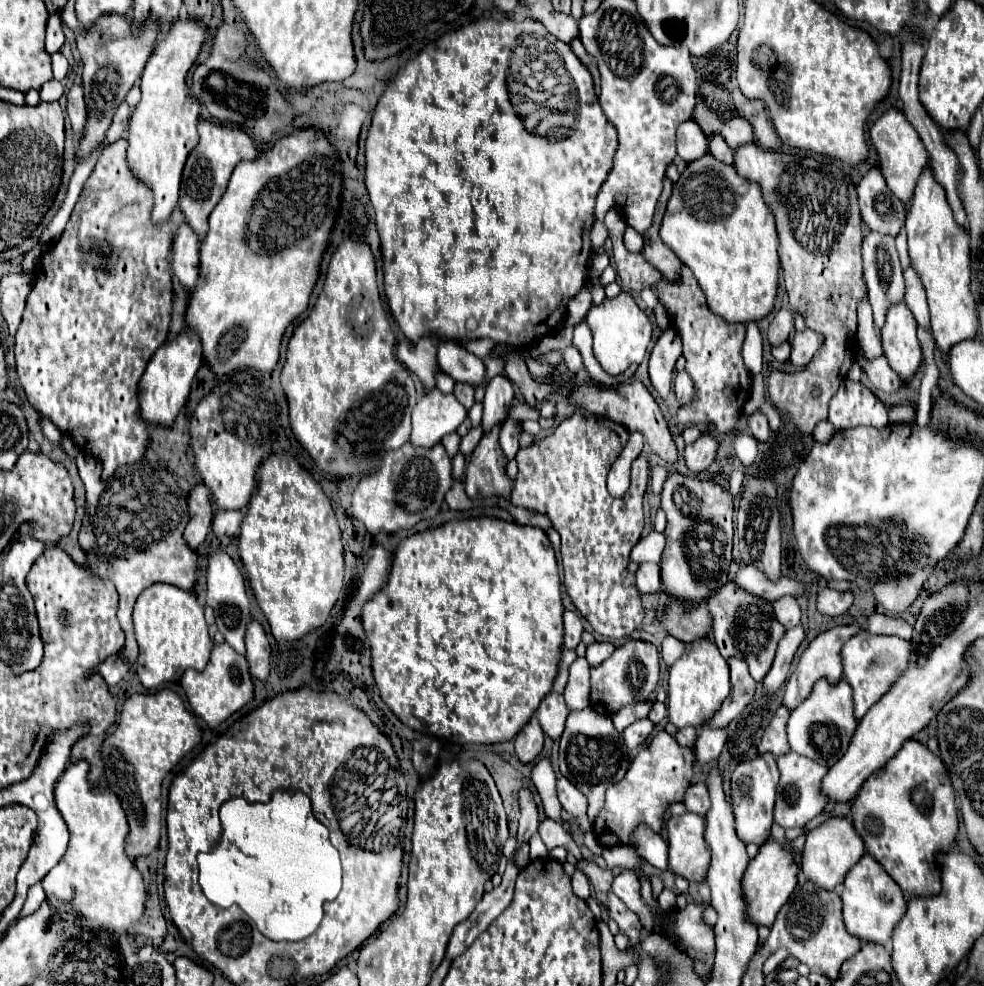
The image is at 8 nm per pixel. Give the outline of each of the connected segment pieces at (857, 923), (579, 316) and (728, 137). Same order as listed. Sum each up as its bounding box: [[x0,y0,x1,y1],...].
[[843,855,905,945],[569,289,591,323],[721,117,753,149]]

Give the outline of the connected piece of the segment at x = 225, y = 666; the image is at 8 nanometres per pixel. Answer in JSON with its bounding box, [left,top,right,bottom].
[181,642,253,727]

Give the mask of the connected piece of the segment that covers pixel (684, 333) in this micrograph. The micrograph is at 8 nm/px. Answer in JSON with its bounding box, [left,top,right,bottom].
[657,265,749,433]

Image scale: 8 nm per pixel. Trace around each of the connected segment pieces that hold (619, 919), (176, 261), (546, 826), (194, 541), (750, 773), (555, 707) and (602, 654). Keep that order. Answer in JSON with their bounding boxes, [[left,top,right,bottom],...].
[[607,891,641,945],[171,223,199,289],[538,817,582,861],[185,485,213,551],[731,753,779,845],[535,693,569,739],[585,641,615,665]]

